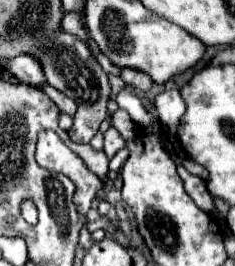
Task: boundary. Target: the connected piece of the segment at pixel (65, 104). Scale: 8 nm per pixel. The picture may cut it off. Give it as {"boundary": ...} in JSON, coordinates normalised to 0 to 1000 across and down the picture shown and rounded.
{"boundary":[[[174,316],[162,323],[170,338],[183,338],[191,353],[209,353],[226,376],[234,376],[234,391],[277,421],[277,429],[294,429],[294,436],[319,436],[319,421],[328,421],[328,391],[302,376],[302,368],[285,368],[277,353],[260,353],[251,338],[234,338],[234,331],[196,316]]]}

